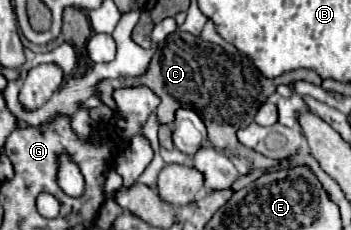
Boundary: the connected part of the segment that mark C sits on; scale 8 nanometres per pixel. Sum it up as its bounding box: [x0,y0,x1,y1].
[95,31,323,169]

